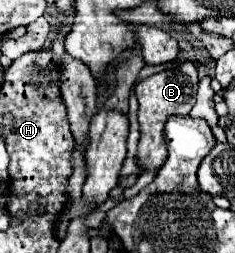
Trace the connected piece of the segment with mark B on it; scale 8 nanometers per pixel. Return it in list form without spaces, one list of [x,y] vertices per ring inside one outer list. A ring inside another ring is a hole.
[[[185,52],[179,54],[179,58],[183,58],[185,62],[181,62],[179,68],[175,70],[167,70],[167,72],[159,72],[153,74],[145,80],[141,80],[135,88],[137,100],[139,100],[139,150],[137,150],[137,166],[141,170],[159,170],[165,164],[167,158],[167,144],[163,138],[163,126],[167,122],[169,116],[189,116],[193,102],[197,98],[197,68],[193,62],[189,62],[189,56]]]

